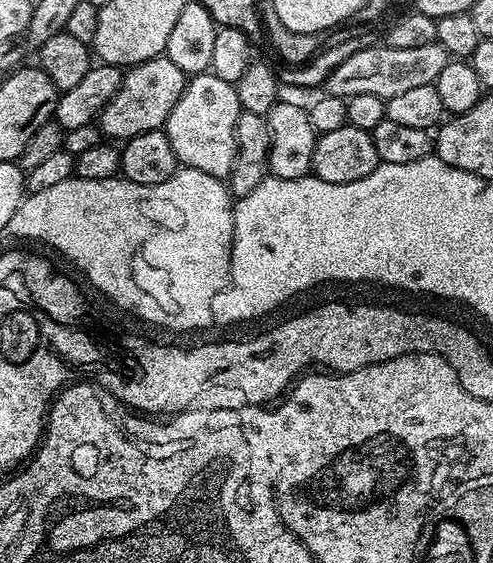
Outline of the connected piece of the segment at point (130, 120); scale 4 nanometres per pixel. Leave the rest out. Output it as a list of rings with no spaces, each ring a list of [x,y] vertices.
[[[163,55],[131,66],[124,74],[122,83],[110,102],[98,116],[101,132],[108,138],[138,139],[142,134],[158,131],[165,126],[169,113],[186,89],[188,74],[172,59]]]

